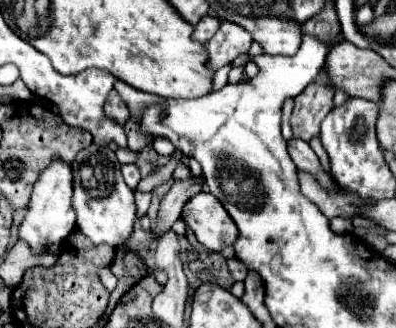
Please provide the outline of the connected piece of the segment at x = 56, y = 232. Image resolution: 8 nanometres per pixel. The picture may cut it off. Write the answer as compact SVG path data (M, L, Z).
M53 161L33 185L29 211L19 225L19 239L25 241L33 255L43 255L49 251L49 245L63 243L67 235L75 229L75 213L71 207L71 193L73 193L73 177L71 167L63 161Z

